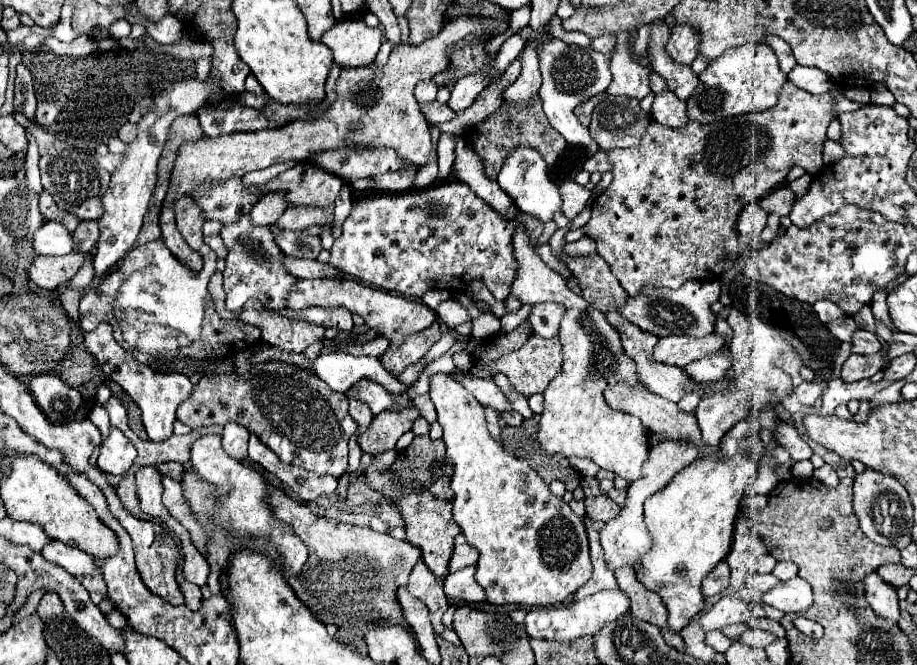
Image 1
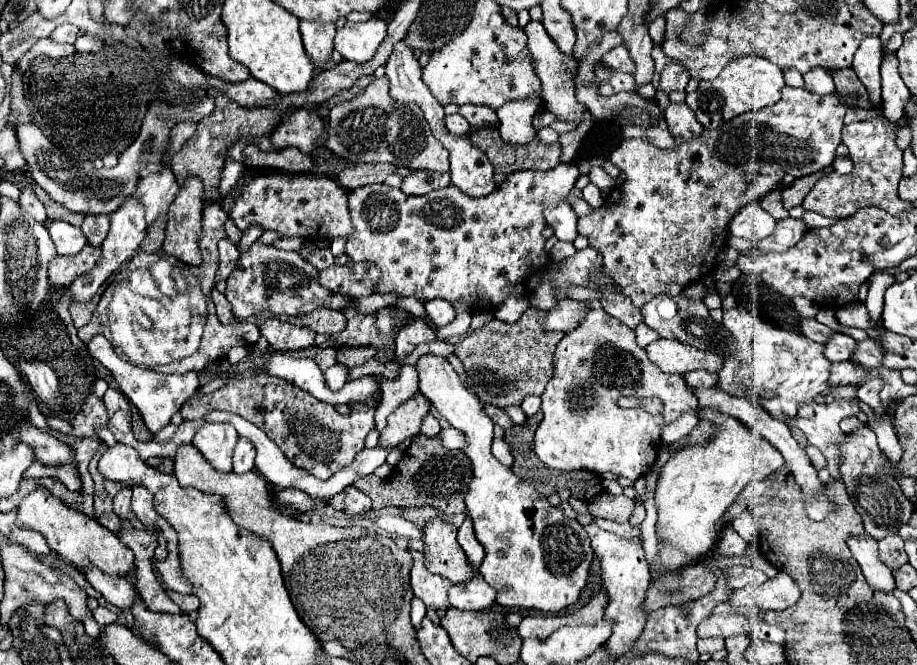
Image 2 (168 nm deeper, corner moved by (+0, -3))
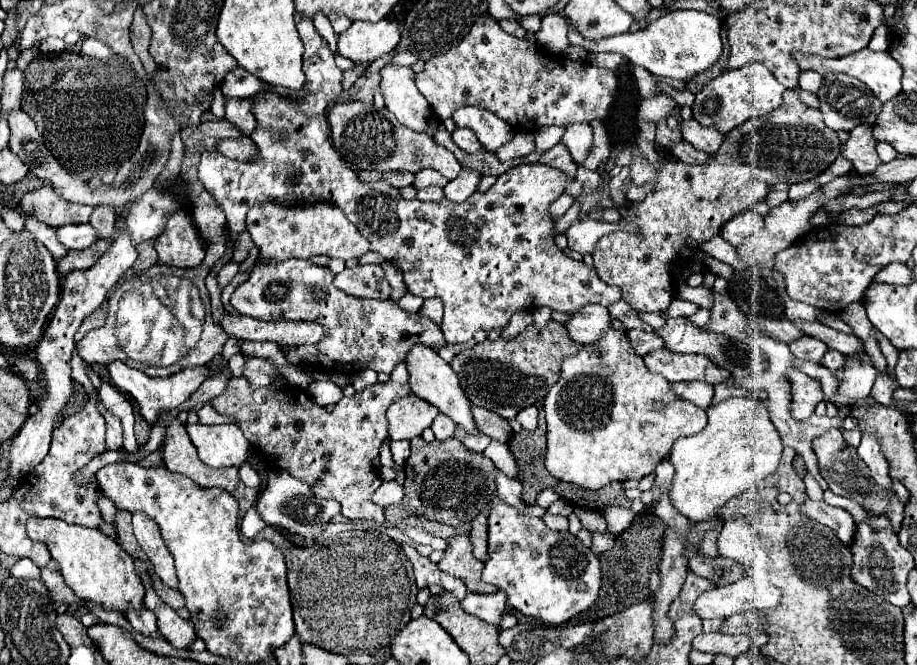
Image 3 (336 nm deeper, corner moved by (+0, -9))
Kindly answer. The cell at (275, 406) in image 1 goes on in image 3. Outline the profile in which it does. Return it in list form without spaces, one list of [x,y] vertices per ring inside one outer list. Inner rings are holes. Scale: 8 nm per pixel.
[[[399,364],[391,372],[389,382],[373,384],[351,398],[341,398],[333,412],[311,402],[309,394],[301,388],[275,390],[271,384],[253,388],[245,376],[229,378],[227,388],[211,400],[211,406],[219,414],[233,416],[237,426],[247,430],[247,440],[267,456],[271,468],[287,470],[291,476],[307,482],[319,498],[337,500],[345,518],[383,524],[383,508],[371,502],[373,492],[381,486],[371,460],[379,454],[381,442],[387,438],[387,408],[409,392],[407,366]]]

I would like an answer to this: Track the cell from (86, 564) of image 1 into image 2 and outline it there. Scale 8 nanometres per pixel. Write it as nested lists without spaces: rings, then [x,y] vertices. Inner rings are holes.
[[[95,568],[91,570],[81,570],[85,574],[85,578],[89,580],[89,584],[101,592],[105,596],[107,602],[111,602],[113,606],[121,608],[121,610],[131,610],[135,604],[135,588],[127,578],[113,578],[107,574],[97,572]]]

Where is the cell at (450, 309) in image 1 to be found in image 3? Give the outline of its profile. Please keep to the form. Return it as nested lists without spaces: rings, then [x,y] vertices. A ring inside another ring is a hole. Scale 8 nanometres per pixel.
[[[439,298],[425,300],[423,306],[421,306],[421,310],[419,310],[419,314],[431,318],[435,324],[441,324],[441,318],[443,318],[443,302]]]

